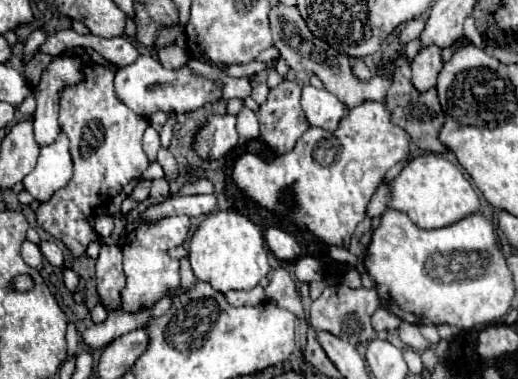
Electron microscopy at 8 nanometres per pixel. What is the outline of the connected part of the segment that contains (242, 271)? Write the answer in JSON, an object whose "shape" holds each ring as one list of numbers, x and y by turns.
{"shape":[[213,212,203,218,189,242,189,260,195,276,209,282,219,292,229,290,251,290,263,276,269,274,265,240,249,218,237,212]]}

